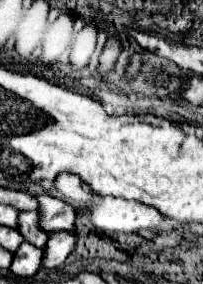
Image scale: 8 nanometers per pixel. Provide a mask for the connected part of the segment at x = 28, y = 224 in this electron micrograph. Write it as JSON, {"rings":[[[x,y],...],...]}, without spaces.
{"rings":[[[23,211],[23,213],[19,213],[19,225],[17,225],[17,229],[19,229],[19,233],[23,233],[23,239],[27,243],[43,249],[45,243],[47,243],[47,233],[39,229],[37,219],[39,219],[37,211]]]}

